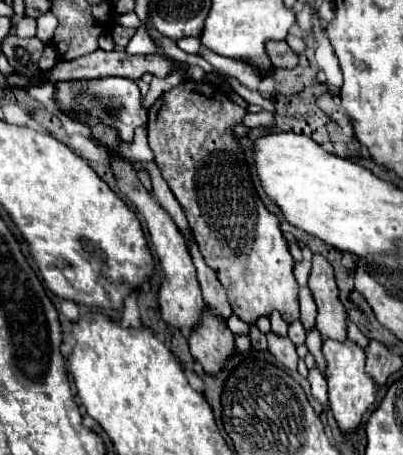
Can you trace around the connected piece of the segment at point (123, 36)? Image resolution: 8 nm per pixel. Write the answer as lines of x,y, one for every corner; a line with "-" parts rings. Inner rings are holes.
114,27
114,31
112,31
112,37
114,37
114,43
116,45
128,45
128,41
130,41
130,37
136,33
136,29
124,29
124,27

